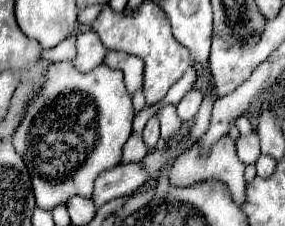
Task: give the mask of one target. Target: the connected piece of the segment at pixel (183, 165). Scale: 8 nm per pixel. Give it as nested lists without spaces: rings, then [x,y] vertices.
[[[223,137],[211,149],[211,153],[207,157],[199,155],[199,145],[197,143],[189,151],[185,151],[181,157],[177,157],[175,165],[169,171],[169,185],[173,185],[173,187],[177,187],[177,185],[195,185],[195,183],[209,181],[209,179],[223,181],[231,189],[233,201],[237,201],[239,205],[243,205],[245,203],[245,177],[243,177],[243,171],[245,171],[245,163],[237,157],[235,141],[231,137]]]

